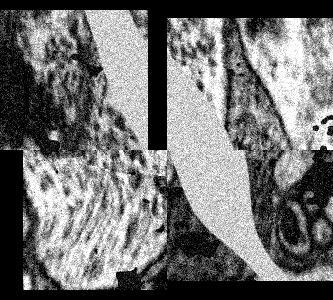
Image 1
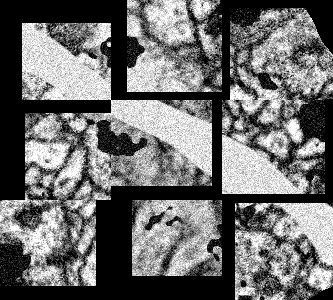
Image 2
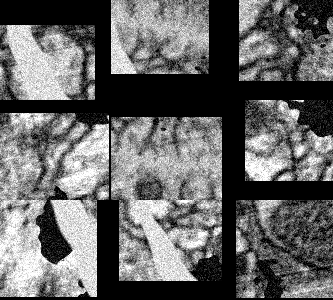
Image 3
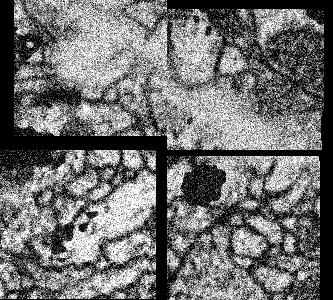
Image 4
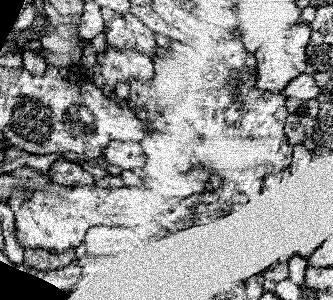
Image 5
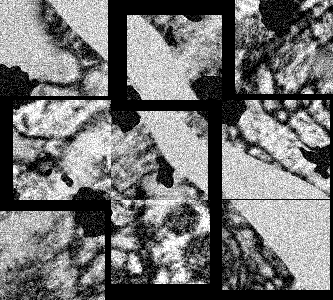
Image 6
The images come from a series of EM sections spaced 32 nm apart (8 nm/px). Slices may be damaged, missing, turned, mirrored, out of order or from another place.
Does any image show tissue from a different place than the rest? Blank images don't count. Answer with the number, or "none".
1

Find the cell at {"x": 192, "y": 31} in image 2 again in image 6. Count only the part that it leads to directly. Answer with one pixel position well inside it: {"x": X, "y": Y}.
{"x": 55, "y": 113}

